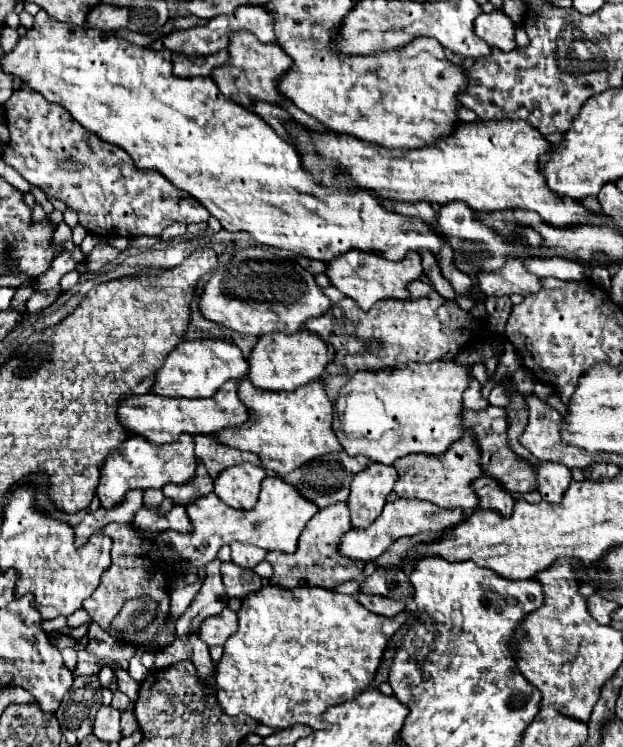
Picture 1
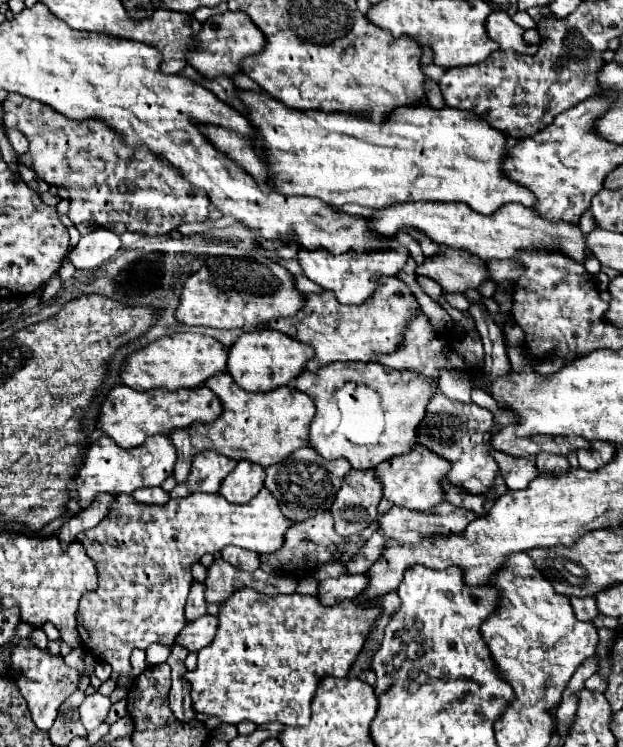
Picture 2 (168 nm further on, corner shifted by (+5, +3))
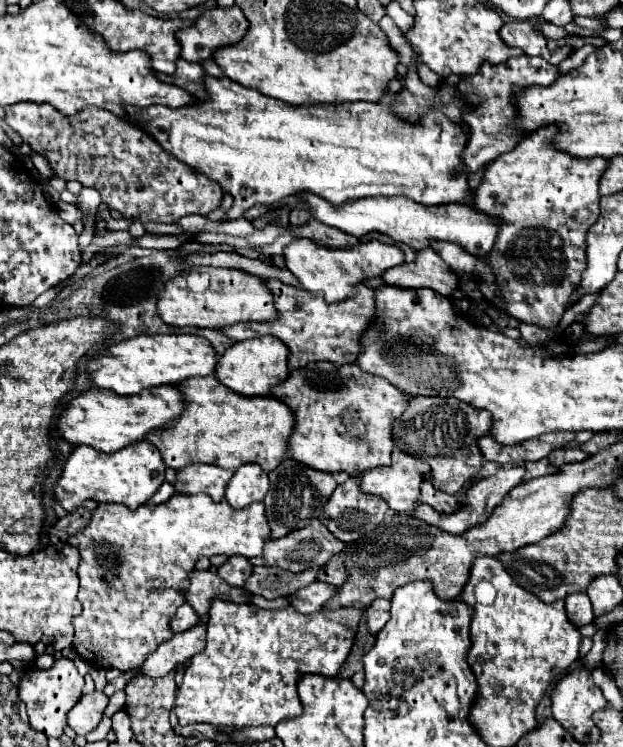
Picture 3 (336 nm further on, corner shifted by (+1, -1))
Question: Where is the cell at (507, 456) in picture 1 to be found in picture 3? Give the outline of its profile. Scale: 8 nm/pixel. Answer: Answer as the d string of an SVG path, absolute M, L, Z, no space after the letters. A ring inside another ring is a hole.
M411 397L409 409L405 411L405 415L401 415L395 421L393 441L405 453L419 457L425 463L429 463L429 467L431 467L431 479L429 481L437 489L441 489L443 493L449 493L449 495L457 495L469 487L469 483L475 479L477 471L483 467L483 453L477 445L477 439L487 435L489 431L491 431L491 417L483 409L473 409L471 405L457 401L453 397Z

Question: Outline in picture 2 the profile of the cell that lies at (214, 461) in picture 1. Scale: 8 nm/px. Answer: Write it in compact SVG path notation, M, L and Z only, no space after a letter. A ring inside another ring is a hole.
M203 451L193 457L193 465L189 471L189 479L185 481L191 493L217 493L221 481L235 469L237 461L227 459L215 451Z

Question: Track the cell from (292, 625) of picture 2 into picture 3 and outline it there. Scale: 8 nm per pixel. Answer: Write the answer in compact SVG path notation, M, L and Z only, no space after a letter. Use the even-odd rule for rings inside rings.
M223 599L213 601L207 621L207 647L203 653L191 659L191 665L183 675L183 683L177 689L175 713L179 717L179 725L209 723L235 729L261 725L275 727L283 719L299 717L299 713L303 713L305 709L297 693L301 675L321 673L325 677L337 677L339 669L351 653L361 615L363 609L351 607L351 621L345 621L339 611L329 609L313 615L303 615L295 607L261 609L251 603L233 603Z

